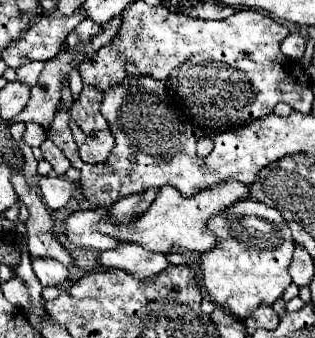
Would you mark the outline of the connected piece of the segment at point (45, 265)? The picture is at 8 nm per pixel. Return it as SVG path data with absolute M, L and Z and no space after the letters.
M31 258L31 266L43 286L57 286L61 290L69 286L69 272L61 262L53 258Z

